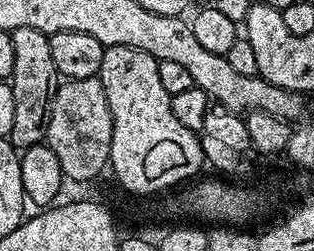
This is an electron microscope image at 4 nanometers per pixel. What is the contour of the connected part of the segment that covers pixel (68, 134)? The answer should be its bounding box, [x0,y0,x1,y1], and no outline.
[44,76,112,181]

